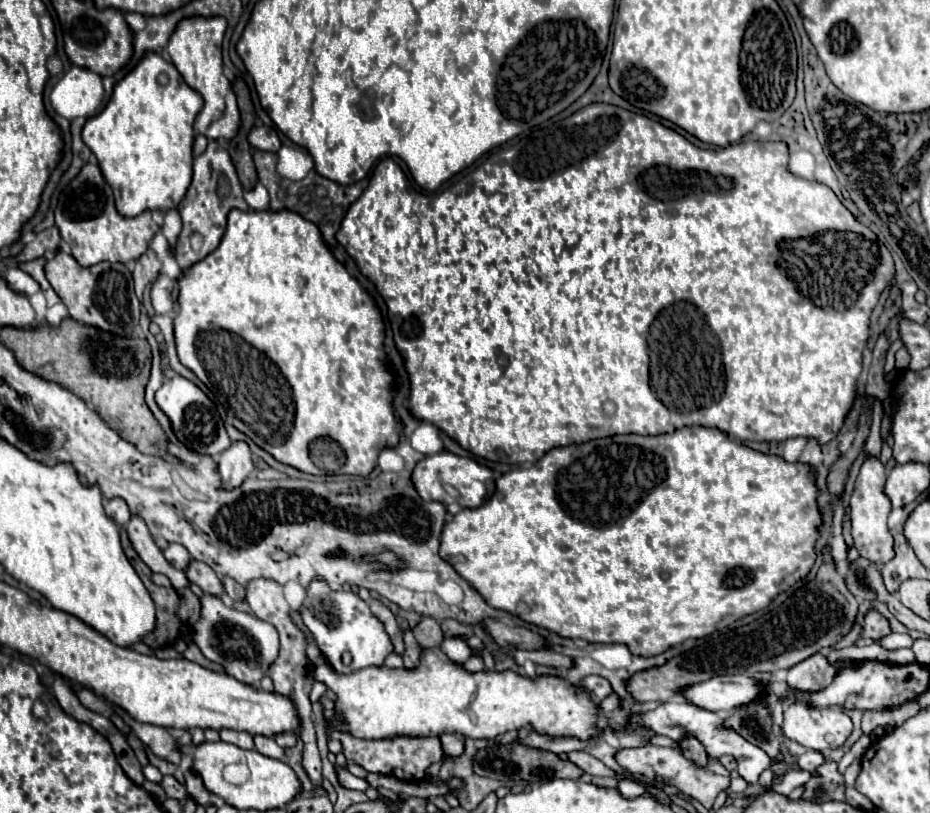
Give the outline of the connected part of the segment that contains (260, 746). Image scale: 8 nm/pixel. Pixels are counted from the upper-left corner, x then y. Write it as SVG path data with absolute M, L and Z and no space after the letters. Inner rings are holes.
M256 735L254 737L254 743L256 743L256 749L266 755L266 757L272 757L272 759L286 759L286 751L282 747L276 745L274 739L268 739L268 737L262 737L262 735Z

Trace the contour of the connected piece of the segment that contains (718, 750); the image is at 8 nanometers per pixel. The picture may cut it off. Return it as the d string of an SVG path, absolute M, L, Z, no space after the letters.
M676 701L662 703L662 705L658 705L658 707L654 707L654 709L644 711L642 715L632 715L630 725L632 725L632 727L636 727L636 725L646 725L646 727L650 727L654 733L666 735L666 737L676 739L676 741L682 739L682 737L686 737L686 735L688 735L688 737L696 737L696 739L704 745L708 757L712 757L712 759L720 759L722 755L732 755L732 757L738 761L738 773L740 773L750 785L758 783L760 773L770 767L770 757L768 757L764 751L760 751L760 747L748 743L748 741L746 741L744 737L740 737L734 729L724 727L724 719L722 719L718 713L706 711L706 709L696 707L696 705L692 705L692 703L676 703Z

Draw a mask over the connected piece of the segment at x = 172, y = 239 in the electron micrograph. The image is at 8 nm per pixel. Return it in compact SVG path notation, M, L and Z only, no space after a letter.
M168 211L168 213L164 215L162 235L166 237L166 241L168 241L170 249L174 249L174 245L176 245L176 239L178 239L180 231L182 231L182 219L180 219L178 211Z

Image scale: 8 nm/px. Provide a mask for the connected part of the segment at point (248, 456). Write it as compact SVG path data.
M234 441L218 459L218 471L228 489L238 487L254 469L252 451L244 441Z

